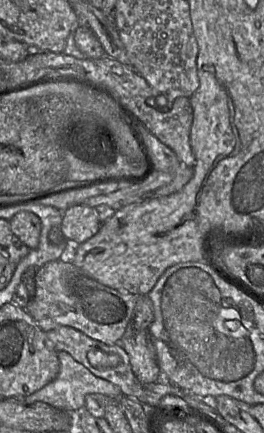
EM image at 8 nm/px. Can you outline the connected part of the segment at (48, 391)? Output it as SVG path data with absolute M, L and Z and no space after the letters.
M57 351L57 355L60 363L57 377L42 389L23 397L25 403L40 401L70 414L79 414L84 410L88 394L103 394L110 399L122 396L118 386L94 376L67 352Z

